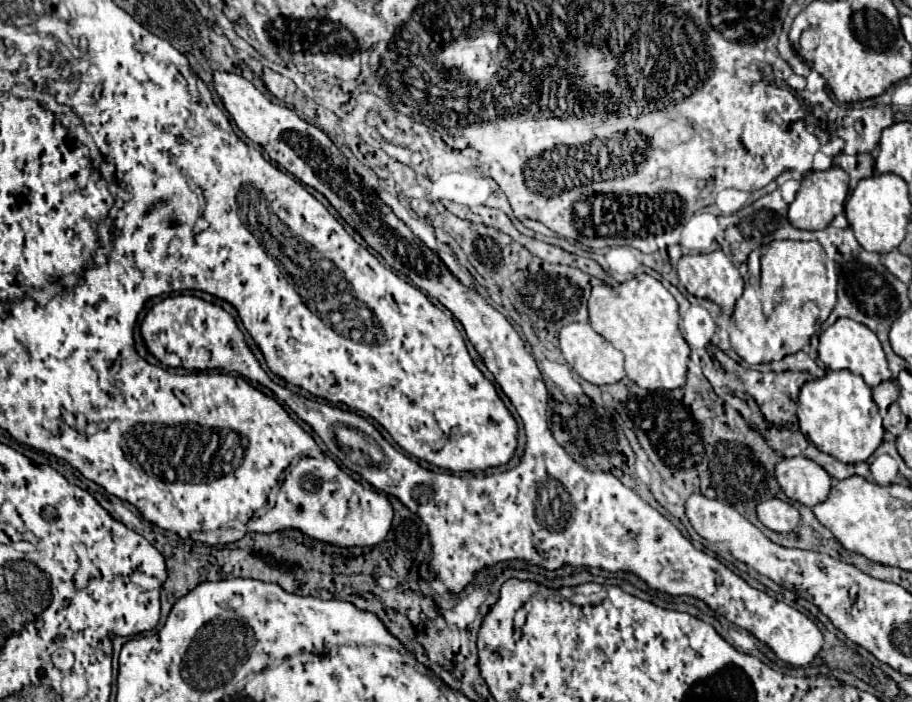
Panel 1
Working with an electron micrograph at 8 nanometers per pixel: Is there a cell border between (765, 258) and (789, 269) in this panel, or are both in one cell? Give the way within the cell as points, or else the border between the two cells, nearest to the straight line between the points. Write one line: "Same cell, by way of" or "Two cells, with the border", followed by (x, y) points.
Same cell, by way of (777, 260)

